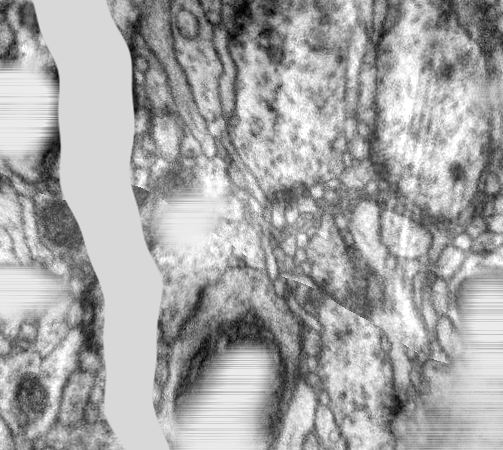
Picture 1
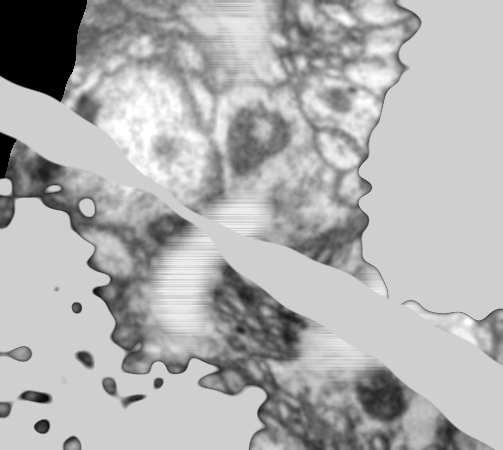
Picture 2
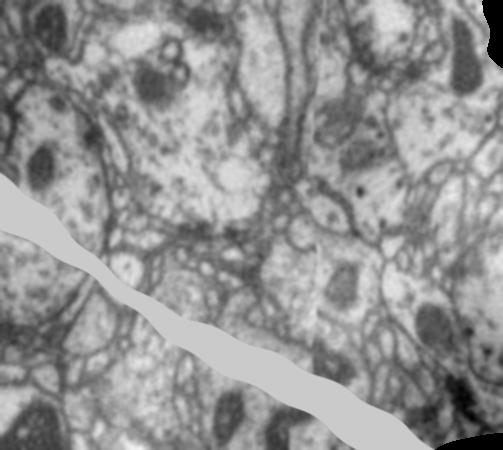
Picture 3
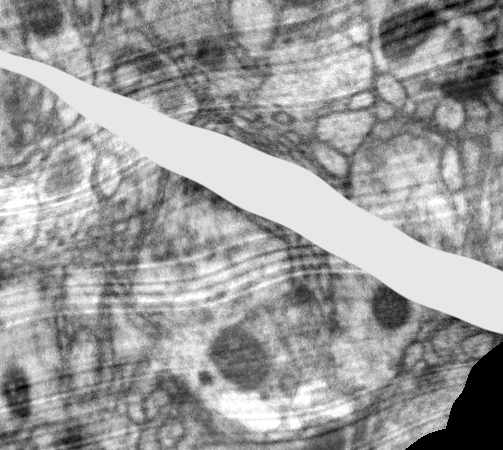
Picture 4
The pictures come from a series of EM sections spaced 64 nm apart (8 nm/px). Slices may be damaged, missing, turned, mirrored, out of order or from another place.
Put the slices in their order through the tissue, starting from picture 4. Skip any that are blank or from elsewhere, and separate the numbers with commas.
4, 2, 3, 1

